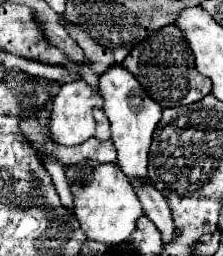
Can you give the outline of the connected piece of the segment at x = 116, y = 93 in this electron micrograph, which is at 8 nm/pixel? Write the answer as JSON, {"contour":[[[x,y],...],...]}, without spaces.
{"contour":[[[119,64],[111,66],[105,74],[101,74],[99,88],[101,88],[101,96],[105,100],[103,112],[111,122],[111,142],[117,150],[115,164],[127,176],[129,184],[133,184],[133,180],[149,180],[147,154],[149,154],[153,130],[155,130],[157,122],[161,120],[161,106],[155,100],[151,100],[145,94],[145,90],[139,86],[135,76],[129,74]]]}

